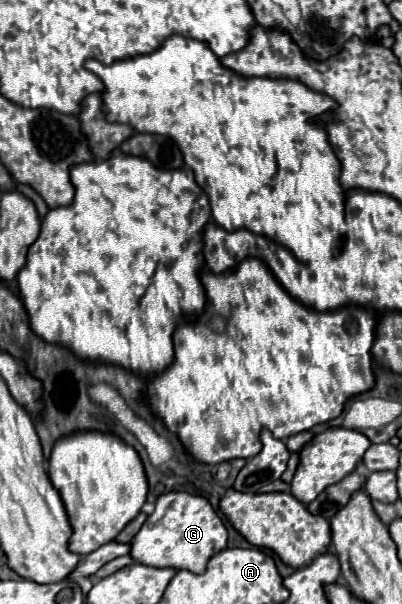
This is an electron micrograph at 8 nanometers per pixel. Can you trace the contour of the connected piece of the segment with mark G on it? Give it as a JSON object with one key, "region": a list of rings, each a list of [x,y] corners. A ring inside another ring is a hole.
{"region":[[[169,491],[157,497],[155,511],[147,517],[139,533],[131,539],[129,547],[129,555],[137,563],[159,569],[171,567],[203,573],[207,561],[227,547],[227,529],[205,497],[187,491]]]}

